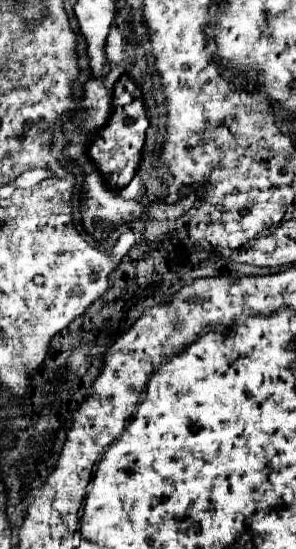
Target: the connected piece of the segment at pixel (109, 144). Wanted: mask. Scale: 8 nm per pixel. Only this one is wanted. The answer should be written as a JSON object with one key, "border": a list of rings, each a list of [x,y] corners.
{"border":[[[117,81],[113,87],[113,111],[109,123],[97,133],[95,141],[87,147],[87,155],[93,159],[103,179],[109,181],[109,187],[123,189],[133,179],[137,165],[141,161],[141,151],[145,143],[145,131],[149,127],[149,117],[143,105],[139,87],[133,81]]]}

